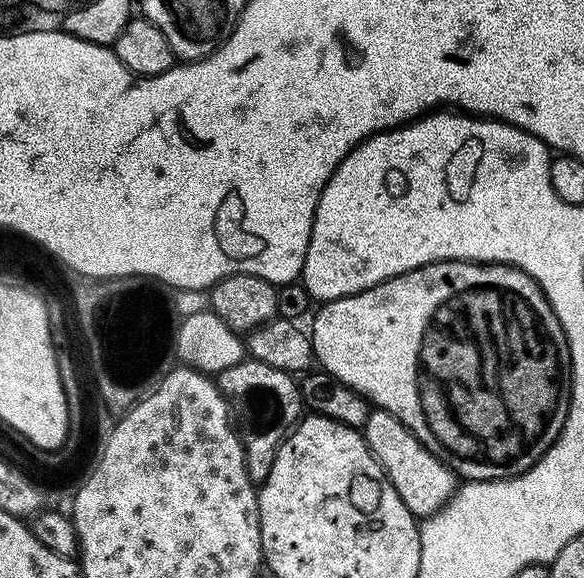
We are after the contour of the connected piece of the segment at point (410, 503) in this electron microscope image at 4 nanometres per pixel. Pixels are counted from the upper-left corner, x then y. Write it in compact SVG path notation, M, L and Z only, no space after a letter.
M373 408L362 432L369 451L376 456L388 482L394 487L394 491L398 491L402 503L406 503L413 517L433 517L452 498L458 488L458 481L452 470L443 461L439 461L390 411Z

